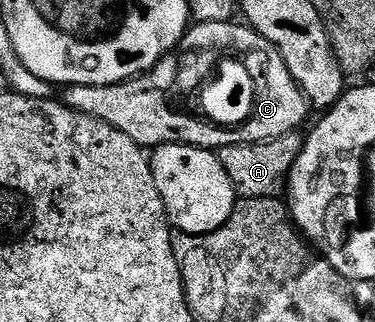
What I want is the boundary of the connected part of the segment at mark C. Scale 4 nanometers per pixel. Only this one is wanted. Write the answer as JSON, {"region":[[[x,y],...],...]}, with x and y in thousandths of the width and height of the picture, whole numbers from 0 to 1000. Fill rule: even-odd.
{"region":[[[627,62],[515,75],[477,143],[440,168],[395,227],[312,264],[195,264],[168,280],[165,311],[219,357],[293,382],[293,394],[325,407],[325,419],[347,419],[376,457],[515,450],[584,469],[605,450],[725,438],[792,410],[827,354],[811,289],[784,258],[736,146],[659,75],[629,75]]]}

